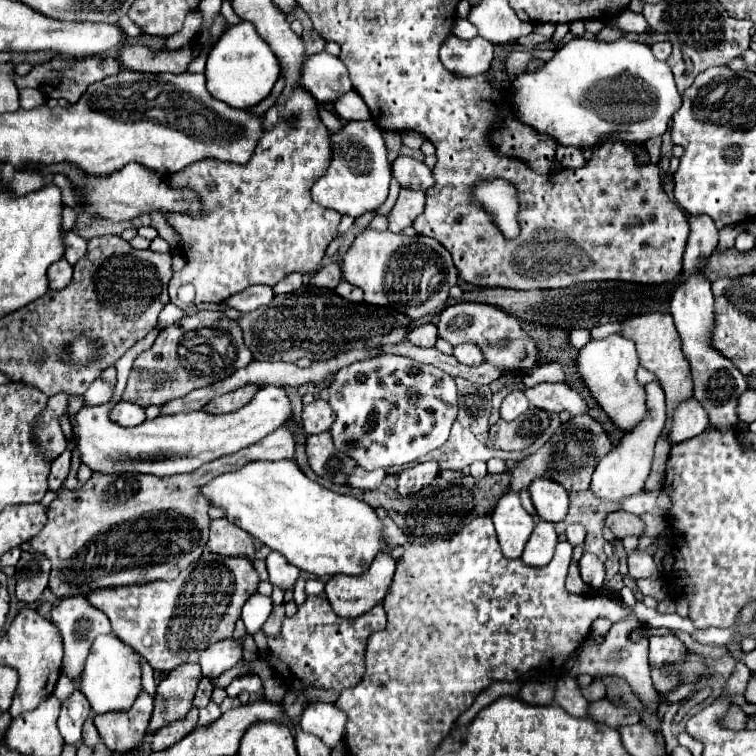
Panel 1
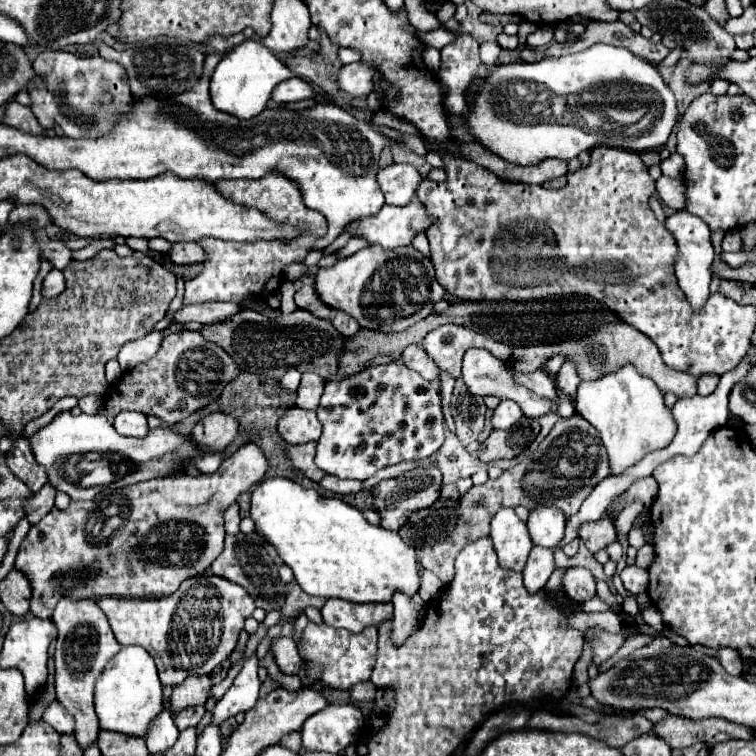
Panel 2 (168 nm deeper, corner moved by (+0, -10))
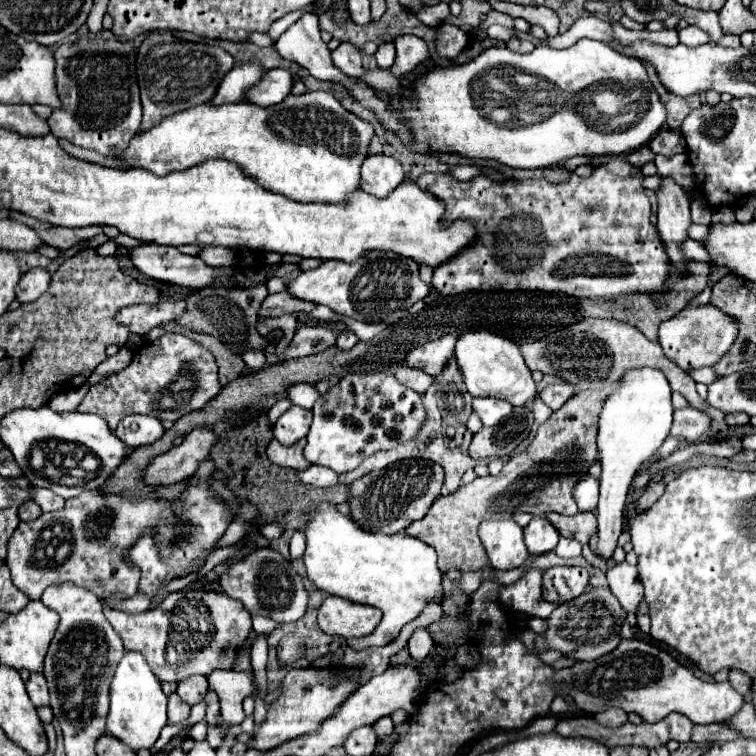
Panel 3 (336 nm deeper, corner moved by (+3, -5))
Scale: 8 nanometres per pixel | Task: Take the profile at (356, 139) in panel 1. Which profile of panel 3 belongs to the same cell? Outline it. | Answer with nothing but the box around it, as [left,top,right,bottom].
[116,91,374,203]

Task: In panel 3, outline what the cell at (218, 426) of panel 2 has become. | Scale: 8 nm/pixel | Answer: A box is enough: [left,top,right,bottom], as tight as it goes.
[142,427,214,487]

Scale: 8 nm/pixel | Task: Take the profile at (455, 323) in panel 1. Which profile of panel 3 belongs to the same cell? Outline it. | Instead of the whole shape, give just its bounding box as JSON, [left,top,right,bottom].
[404,335,456,377]

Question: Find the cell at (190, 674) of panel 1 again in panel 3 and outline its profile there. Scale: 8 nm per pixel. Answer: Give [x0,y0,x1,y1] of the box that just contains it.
[176,675,208,705]

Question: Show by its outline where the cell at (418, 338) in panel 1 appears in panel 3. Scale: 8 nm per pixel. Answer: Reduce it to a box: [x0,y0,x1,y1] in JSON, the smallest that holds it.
[396,365,432,393]

